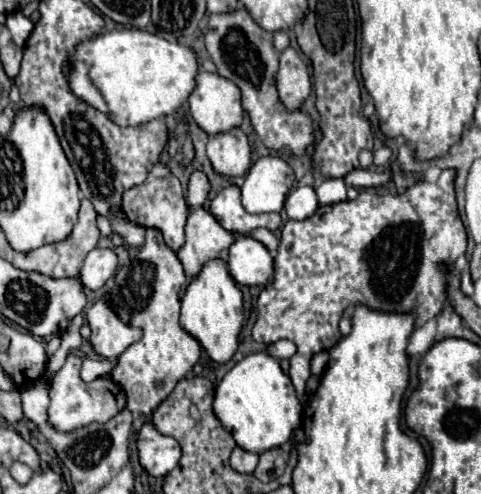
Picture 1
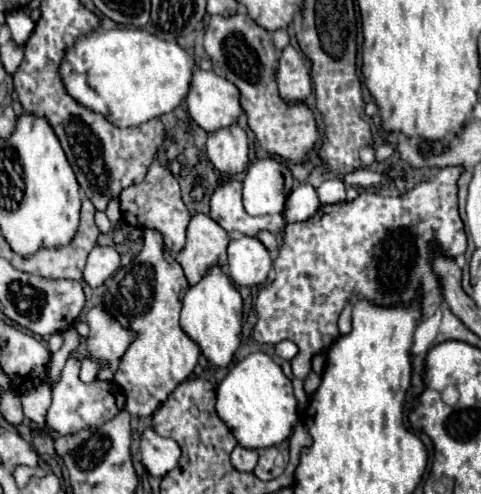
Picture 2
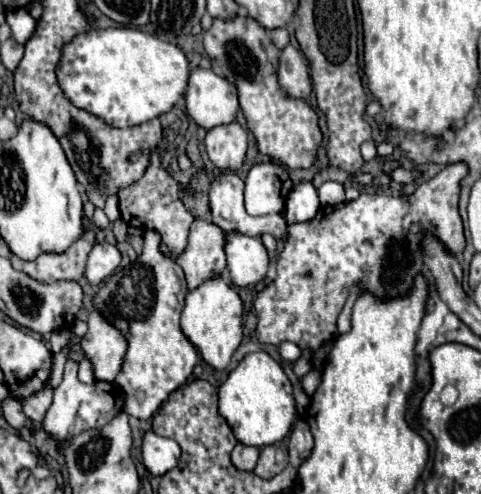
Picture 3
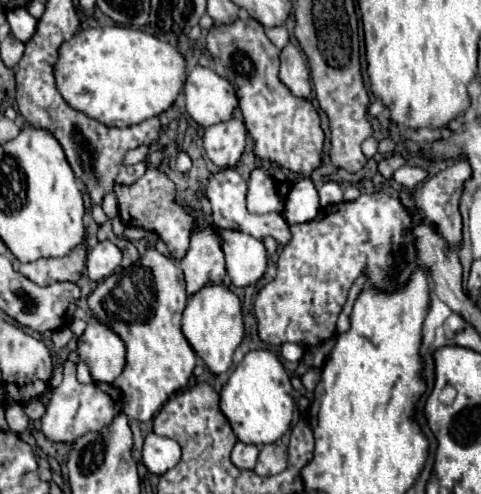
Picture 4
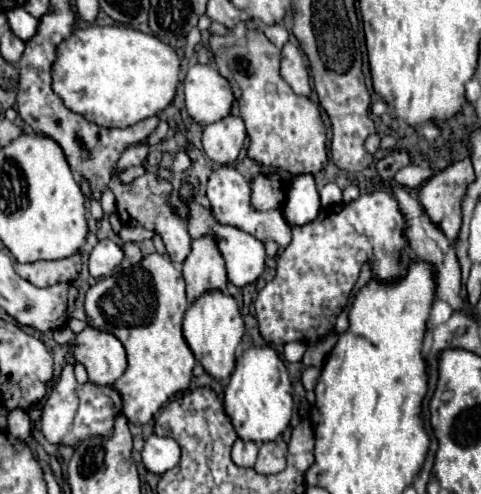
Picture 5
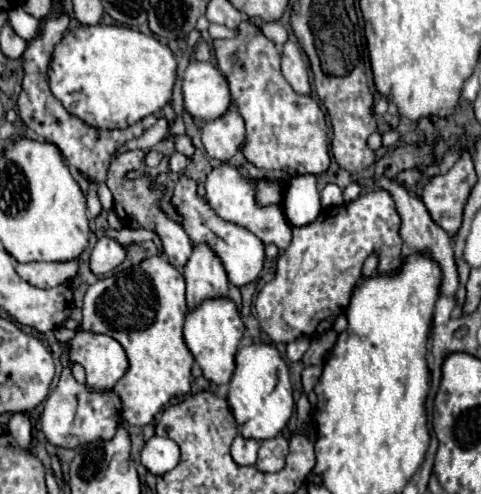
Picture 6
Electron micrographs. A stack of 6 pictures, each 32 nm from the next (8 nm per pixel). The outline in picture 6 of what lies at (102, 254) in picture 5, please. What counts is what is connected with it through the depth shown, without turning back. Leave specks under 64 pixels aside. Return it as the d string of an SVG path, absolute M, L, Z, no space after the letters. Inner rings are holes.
M100 238L90 254L90 270L94 276L112 272L126 258L126 250L112 238Z

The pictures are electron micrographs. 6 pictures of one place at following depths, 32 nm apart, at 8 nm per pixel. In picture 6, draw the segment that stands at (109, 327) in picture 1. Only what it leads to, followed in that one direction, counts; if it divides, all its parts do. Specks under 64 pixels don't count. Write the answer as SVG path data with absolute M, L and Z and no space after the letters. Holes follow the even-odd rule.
M80 330L70 340L70 360L84 366L86 384L94 390L110 390L128 370L128 358L120 342L90 330Z

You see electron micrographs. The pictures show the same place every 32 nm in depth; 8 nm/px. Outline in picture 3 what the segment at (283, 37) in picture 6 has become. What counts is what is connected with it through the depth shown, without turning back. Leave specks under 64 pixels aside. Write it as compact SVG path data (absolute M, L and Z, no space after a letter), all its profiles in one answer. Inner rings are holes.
M276 28L276 30L270 30L268 34L270 34L270 38L272 38L272 42L276 44L278 50L282 50L288 44L288 32L286 32L286 28Z

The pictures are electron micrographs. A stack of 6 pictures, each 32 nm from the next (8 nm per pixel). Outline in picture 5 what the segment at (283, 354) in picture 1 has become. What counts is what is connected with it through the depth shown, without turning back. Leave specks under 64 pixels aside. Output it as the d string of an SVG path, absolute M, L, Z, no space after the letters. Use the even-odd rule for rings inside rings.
M292 342L292 344L284 344L284 358L288 362L300 362L304 356L306 344L304 342Z

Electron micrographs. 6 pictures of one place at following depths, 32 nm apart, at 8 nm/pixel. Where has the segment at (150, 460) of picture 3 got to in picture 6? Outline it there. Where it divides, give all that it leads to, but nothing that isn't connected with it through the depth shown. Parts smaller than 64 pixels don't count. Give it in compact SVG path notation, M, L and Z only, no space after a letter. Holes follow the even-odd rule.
M152 436L142 450L142 464L156 476L172 470L180 460L180 448L172 438Z

